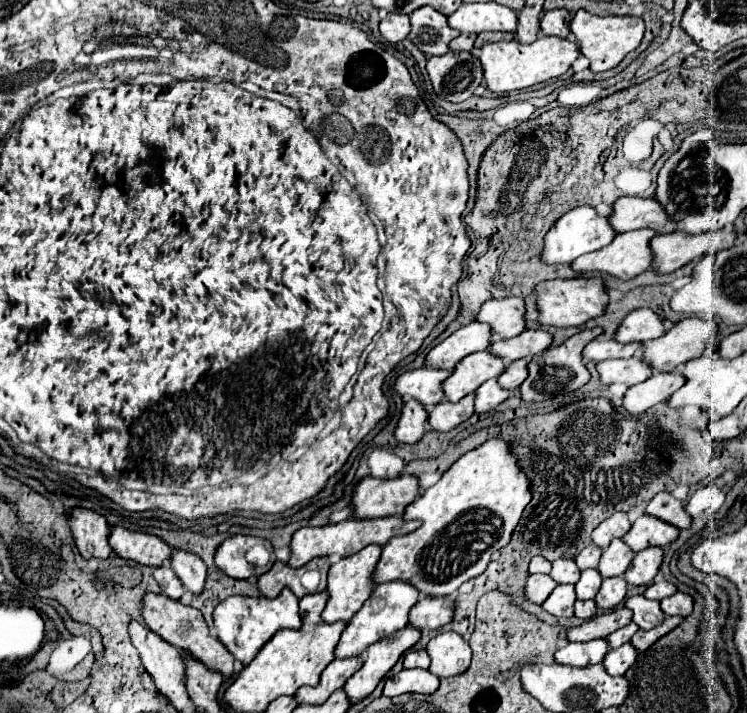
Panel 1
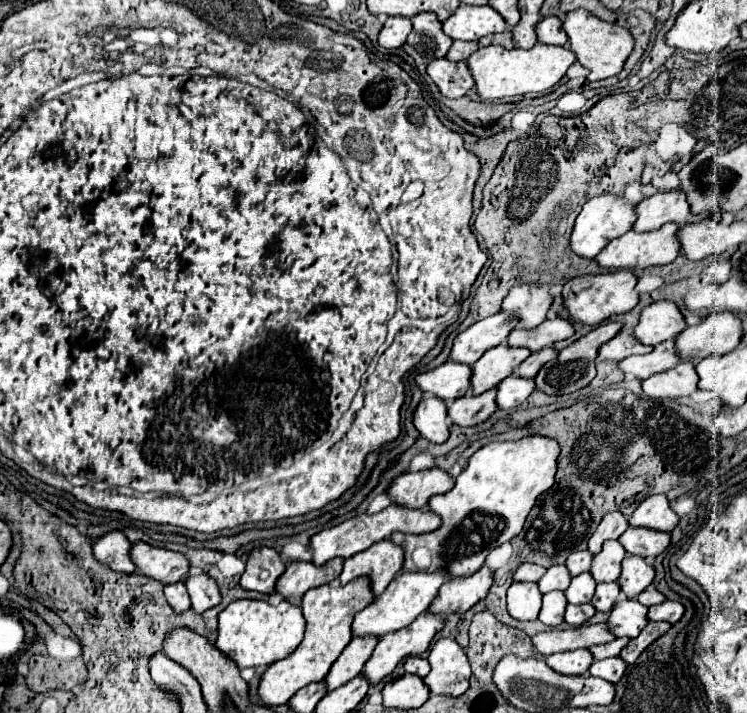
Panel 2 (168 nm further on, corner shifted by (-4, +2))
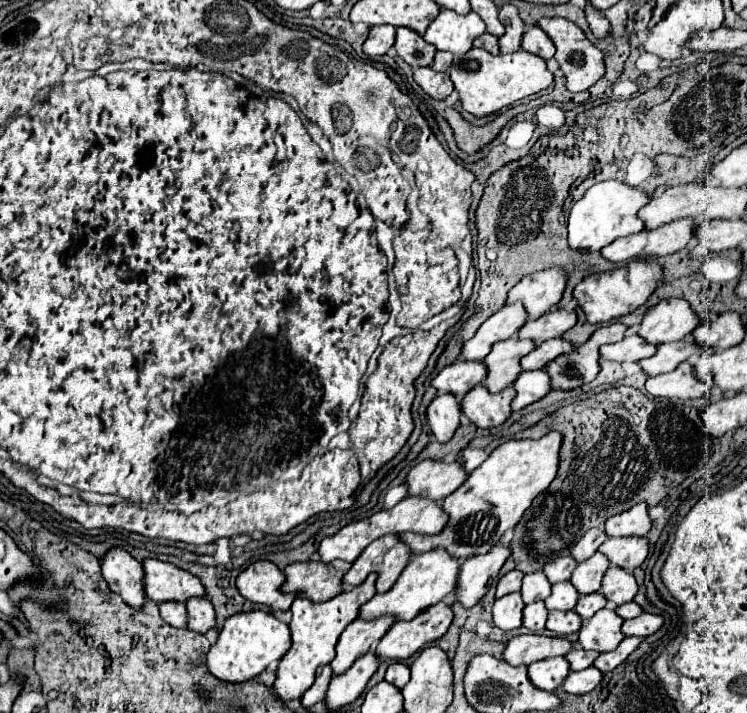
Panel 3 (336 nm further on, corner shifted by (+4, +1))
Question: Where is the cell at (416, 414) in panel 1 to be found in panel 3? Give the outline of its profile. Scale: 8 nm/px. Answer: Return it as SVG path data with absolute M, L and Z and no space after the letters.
M450 393L438 395L428 407L428 425L440 443L452 439L460 425L460 417L462 417L460 399Z

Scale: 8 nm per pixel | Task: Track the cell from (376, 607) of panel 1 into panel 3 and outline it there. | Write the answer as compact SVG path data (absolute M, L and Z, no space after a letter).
M442 547L432 549L428 553L422 553L422 555L414 555L412 561L408 563L406 571L400 575L398 583L390 589L390 593L386 593L386 595L374 595L374 599L370 599L362 607L360 617L362 619L374 619L374 617L382 617L382 615L392 615L396 619L410 621L420 611L436 605L438 601L444 599L444 595L448 595L448 593L452 593L456 589L458 569L460 569L458 567L458 559L454 559Z

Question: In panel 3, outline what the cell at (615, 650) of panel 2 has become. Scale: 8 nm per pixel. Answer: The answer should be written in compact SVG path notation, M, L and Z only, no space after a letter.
M574 649L568 655L564 655L564 659L570 665L570 671L582 671L582 669L590 667L596 657L598 657L596 651L584 651L584 649Z

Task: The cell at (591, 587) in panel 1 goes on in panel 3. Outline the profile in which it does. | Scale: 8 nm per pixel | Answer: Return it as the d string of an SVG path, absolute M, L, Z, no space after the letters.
M562 581L562 583L552 585L552 593L544 599L544 605L548 611L552 611L552 609L570 611L570 609L574 609L578 597L580 595L578 595L578 591L574 591L574 585L568 581Z

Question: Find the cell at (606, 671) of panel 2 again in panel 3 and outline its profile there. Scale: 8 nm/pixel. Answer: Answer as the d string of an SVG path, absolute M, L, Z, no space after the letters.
M588 667L586 671L570 673L562 683L562 689L572 695L584 695L584 693L590 693L600 683L600 679L602 679L602 673L596 667Z

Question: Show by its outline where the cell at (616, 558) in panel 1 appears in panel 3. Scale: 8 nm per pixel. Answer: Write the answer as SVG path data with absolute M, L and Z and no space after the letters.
M594 553L590 559L582 561L574 569L574 573L570 577L570 583L576 587L576 591L580 595L596 593L596 591L600 591L600 581L602 581L602 575L608 569L608 565L610 563L602 553Z

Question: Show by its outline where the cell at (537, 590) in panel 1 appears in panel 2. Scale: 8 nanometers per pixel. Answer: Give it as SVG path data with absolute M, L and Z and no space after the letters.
M514 582L508 588L508 612L516 620L536 620L542 606L542 594L534 582Z

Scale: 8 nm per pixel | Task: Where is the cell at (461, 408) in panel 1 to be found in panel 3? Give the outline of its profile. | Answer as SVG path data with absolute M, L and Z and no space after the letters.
M484 385L474 387L462 401L462 413L478 427L498 427L512 415L512 399L516 397L514 387L500 393L490 393Z

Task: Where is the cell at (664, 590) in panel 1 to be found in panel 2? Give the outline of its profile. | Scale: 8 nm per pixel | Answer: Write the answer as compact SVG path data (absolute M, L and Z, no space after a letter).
M648 586L642 594L638 594L638 600L644 604L644 606L652 606L652 604L662 604L666 600L666 596L662 592L656 590L656 586Z

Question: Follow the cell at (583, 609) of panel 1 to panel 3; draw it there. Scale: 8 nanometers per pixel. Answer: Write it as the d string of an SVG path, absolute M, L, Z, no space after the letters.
M550 611L548 613L548 621L546 621L546 629L552 631L556 637L566 637L570 633L580 631L582 619L576 611Z

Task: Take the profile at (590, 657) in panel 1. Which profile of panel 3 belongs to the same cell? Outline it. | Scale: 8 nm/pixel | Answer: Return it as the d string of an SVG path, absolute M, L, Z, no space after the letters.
M562 657L542 659L538 663L528 665L530 683L542 691L558 689L568 673L570 673L570 667L566 667L566 659L562 659Z

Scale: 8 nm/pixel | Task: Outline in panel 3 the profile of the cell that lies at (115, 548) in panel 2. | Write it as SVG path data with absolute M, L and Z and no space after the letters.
M114 549L102 559L102 573L110 585L110 591L118 593L124 603L136 611L144 607L144 569L140 561L122 549Z

